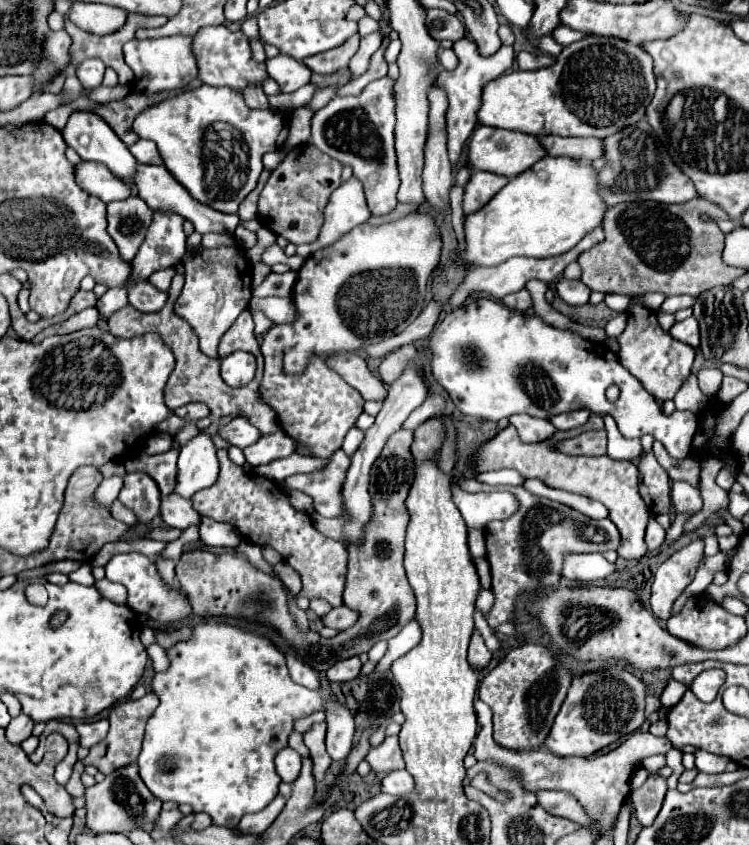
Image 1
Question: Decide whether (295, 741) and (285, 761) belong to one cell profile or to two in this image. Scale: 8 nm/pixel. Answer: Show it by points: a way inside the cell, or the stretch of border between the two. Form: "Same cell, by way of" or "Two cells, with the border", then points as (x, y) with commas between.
Two cells, with the border (288, 746), (294, 749), (294, 751), (297, 751), (301, 755), (301, 757)

